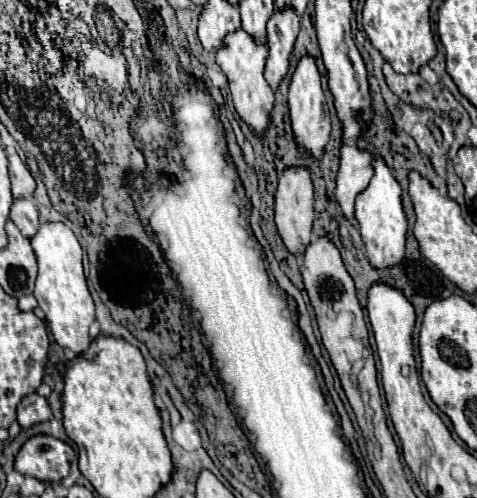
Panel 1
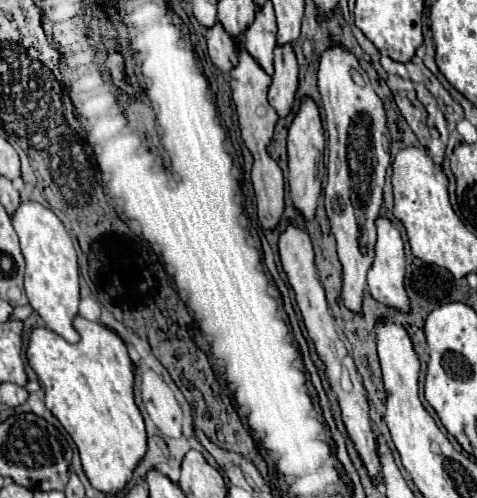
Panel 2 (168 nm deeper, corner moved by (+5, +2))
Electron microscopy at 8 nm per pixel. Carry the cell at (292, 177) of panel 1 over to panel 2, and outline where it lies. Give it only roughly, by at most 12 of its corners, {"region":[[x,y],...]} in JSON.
{"region":[[307,230],[279,256],[369,476],[379,474],[361,376],[335,330]]}

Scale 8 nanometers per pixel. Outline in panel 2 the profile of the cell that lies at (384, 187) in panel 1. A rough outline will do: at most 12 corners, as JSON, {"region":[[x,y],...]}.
{"region":[[375,220],[377,242],[367,286],[375,300],[409,310],[399,228]]}

